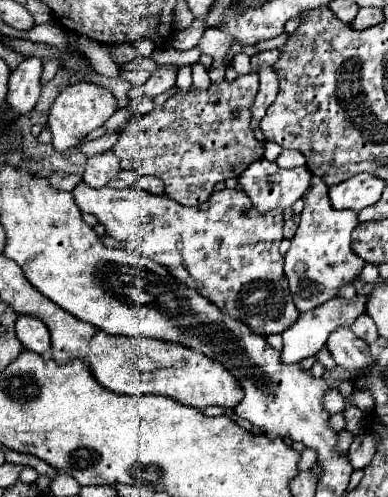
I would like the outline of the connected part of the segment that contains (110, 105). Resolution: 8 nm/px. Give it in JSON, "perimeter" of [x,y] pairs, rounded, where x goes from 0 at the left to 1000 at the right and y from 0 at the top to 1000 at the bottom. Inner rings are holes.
{"perimeter":[[[186,167],[175,171],[134,207],[129,215],[129,235],[124,235],[124,260],[134,264],[134,296],[144,304],[170,304],[186,300],[196,292],[206,292],[206,284],[216,284],[216,276],[263,256],[299,223],[299,199],[284,183],[247,175],[237,167]]]}

